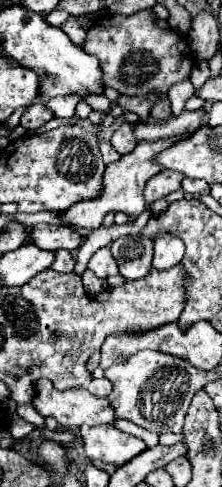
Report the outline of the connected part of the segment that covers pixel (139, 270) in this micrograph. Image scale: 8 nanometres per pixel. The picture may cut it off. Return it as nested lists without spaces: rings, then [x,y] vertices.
[[[126,235],[112,243],[112,255],[126,279],[146,277],[152,269],[154,243],[144,235]]]

